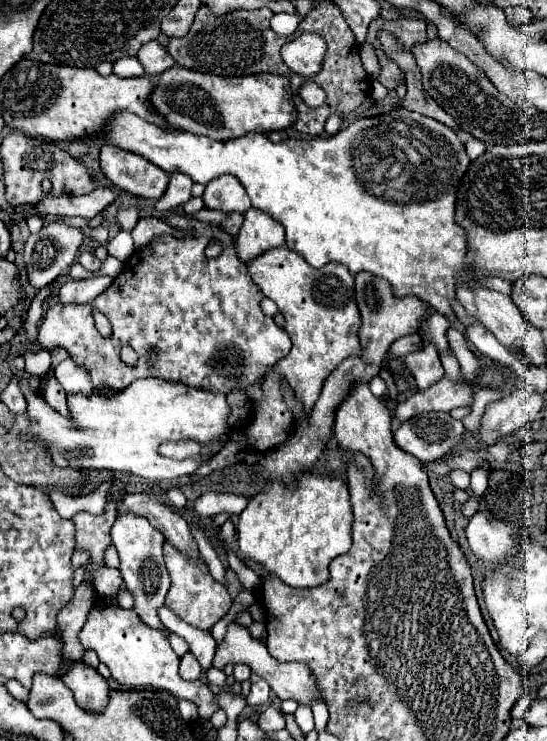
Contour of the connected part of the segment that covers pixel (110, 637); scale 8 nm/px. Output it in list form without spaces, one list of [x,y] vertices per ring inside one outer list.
[[[91,611],[85,627],[79,633],[85,649],[93,649],[99,661],[111,671],[111,677],[125,687],[153,687],[165,689],[173,697],[183,697],[199,707],[199,717],[209,719],[217,711],[211,689],[203,683],[189,683],[179,677],[179,657],[171,649],[167,637],[161,631],[149,629],[133,611]]]

